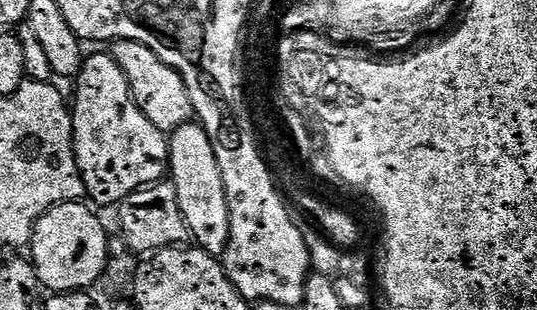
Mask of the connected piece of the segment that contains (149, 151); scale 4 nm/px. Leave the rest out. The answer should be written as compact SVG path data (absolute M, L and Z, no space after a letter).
M106 52L106 54L94 54L85 59L82 64L82 70L76 79L78 85L78 95L75 96L74 102L72 98L72 113L74 116L74 155L78 161L78 167L82 173L82 179L86 185L86 192L91 203L99 202L102 206L114 206L126 201L131 194L142 189L144 186L153 186L156 182L161 182L167 177L168 163L170 161L170 147L168 145L168 138L163 131L156 128L156 124L152 124L152 120L148 120L148 116L144 116L144 112L140 112L140 108L134 103L134 97L130 94L130 85L124 76L124 72L120 72L120 64L116 64L113 53Z

